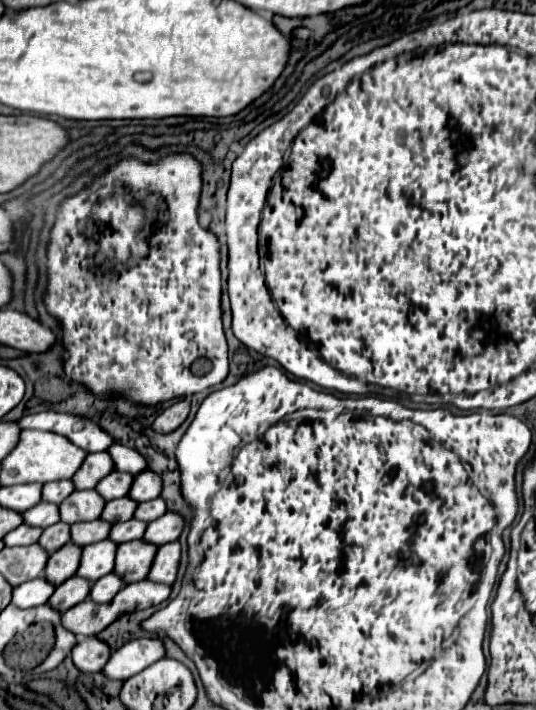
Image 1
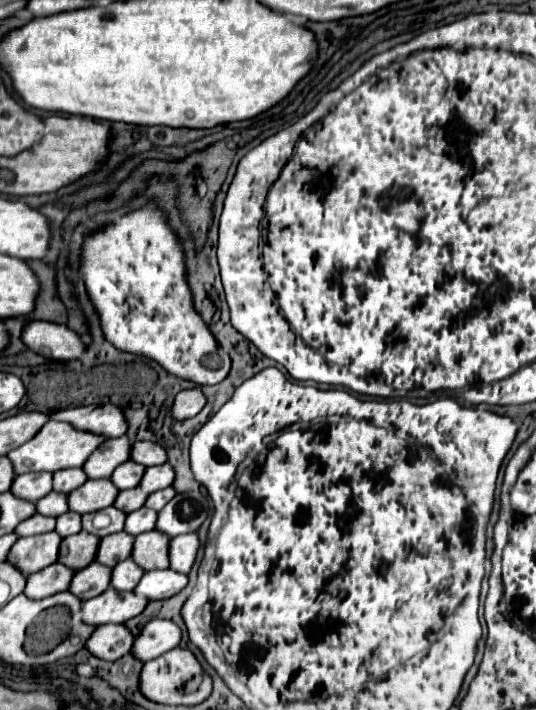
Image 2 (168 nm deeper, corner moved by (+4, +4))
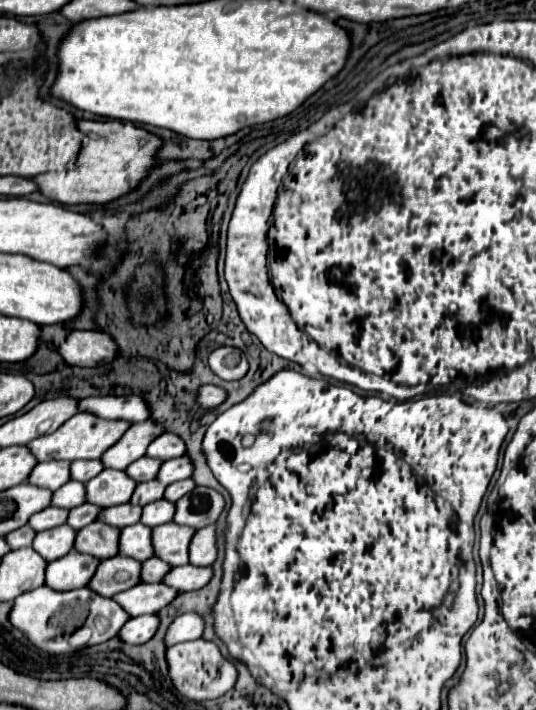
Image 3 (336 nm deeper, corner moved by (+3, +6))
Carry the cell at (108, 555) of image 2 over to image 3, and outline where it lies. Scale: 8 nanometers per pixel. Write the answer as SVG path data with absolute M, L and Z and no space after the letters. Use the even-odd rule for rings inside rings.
M132 524L122 530L120 554L132 556L140 562L152 558L152 528L142 524Z

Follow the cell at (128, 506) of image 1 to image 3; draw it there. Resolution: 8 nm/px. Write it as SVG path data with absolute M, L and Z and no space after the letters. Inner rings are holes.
M148 480L148 482L142 482L138 484L138 488L134 490L132 494L132 504L140 504L140 506L146 506L150 502L156 502L164 496L164 490L166 490L166 484L160 482L160 480Z

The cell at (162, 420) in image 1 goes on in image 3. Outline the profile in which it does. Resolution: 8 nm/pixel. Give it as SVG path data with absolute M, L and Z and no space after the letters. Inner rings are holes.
M202 386L198 392L198 402L202 408L216 408L228 398L228 392L218 386Z

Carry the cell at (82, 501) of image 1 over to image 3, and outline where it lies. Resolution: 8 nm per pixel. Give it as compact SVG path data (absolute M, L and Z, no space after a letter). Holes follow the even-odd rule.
M106 468L100 476L92 478L86 484L86 496L88 502L98 504L102 508L116 506L116 504L126 504L136 488L136 482L128 478L126 472L120 470L110 470Z

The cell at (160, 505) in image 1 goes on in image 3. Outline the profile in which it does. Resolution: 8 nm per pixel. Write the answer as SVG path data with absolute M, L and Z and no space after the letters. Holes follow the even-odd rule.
M188 478L188 480L180 480L180 482L174 482L174 484L170 484L170 486L166 488L164 498L170 500L170 502L176 502L176 500L180 500L184 494L192 492L194 488L196 488L196 482L194 482L192 478Z

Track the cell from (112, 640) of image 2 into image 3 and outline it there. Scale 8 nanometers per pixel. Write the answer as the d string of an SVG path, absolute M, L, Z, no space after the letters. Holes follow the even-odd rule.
M158 614L138 616L124 624L124 628L118 632L118 638L122 638L126 644L144 644L156 634L158 626L160 626Z

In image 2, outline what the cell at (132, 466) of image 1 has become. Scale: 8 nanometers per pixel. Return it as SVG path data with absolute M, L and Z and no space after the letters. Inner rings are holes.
M133 442L131 444L131 452L129 452L129 460L143 464L143 466L157 466L167 462L167 454L159 444L153 442Z

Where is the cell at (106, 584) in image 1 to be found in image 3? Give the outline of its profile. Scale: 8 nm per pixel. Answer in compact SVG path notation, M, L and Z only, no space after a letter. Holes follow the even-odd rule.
M154 556L146 562L142 562L142 582L162 582L162 578L164 578L164 574L168 574L168 570L172 570L172 566L168 566L164 560Z

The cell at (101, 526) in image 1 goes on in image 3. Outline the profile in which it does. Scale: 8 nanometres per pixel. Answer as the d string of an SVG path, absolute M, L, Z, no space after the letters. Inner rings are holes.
M120 504L120 506L104 508L104 512L100 514L100 520L106 522L106 524L110 524L110 526L126 528L126 526L130 526L130 524L140 522L140 514L142 514L142 506Z

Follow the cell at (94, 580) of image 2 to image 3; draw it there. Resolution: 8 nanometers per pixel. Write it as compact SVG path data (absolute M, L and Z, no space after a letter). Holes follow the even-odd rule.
M122 554L102 560L94 578L90 580L90 588L96 594L108 596L108 598L136 584L140 584L140 562Z

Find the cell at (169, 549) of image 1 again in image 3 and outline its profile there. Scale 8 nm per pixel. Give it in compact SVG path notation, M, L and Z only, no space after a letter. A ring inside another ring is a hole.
M210 524L206 528L200 528L190 544L190 564L194 566L212 566L218 556L218 544L216 544L216 526Z

